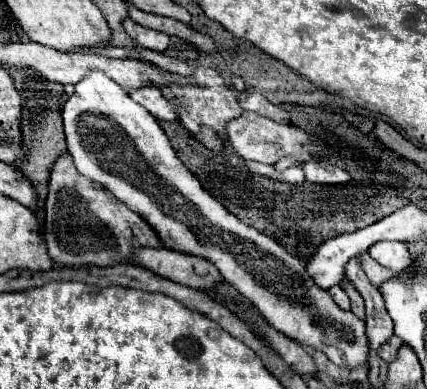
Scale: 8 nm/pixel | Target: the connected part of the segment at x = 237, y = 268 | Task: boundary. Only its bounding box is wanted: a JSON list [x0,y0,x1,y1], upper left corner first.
[63,71,369,367]

